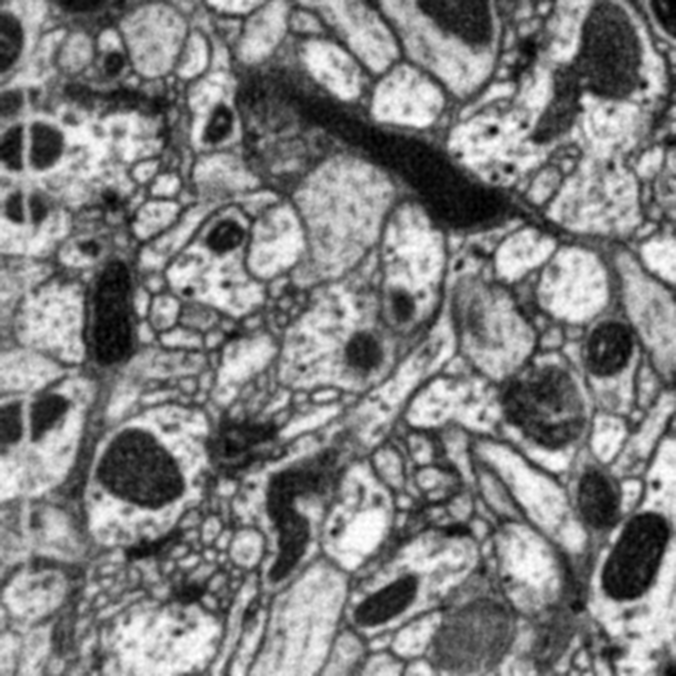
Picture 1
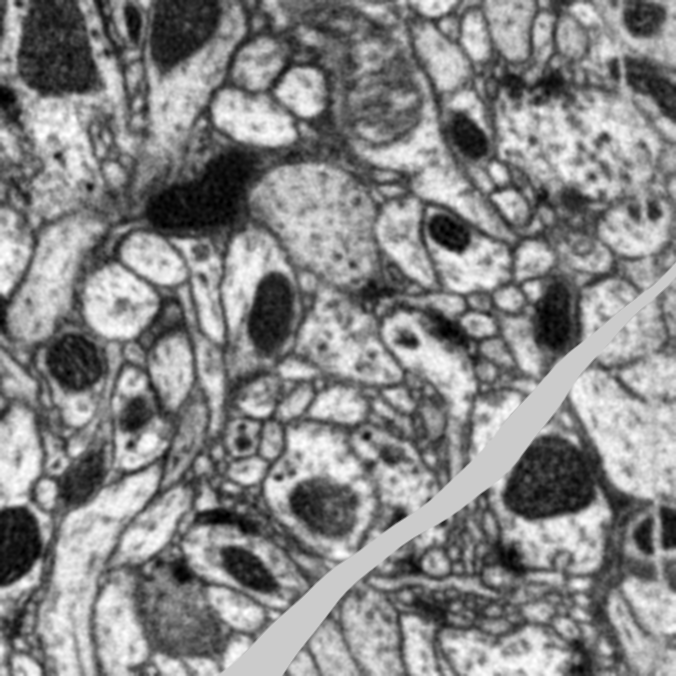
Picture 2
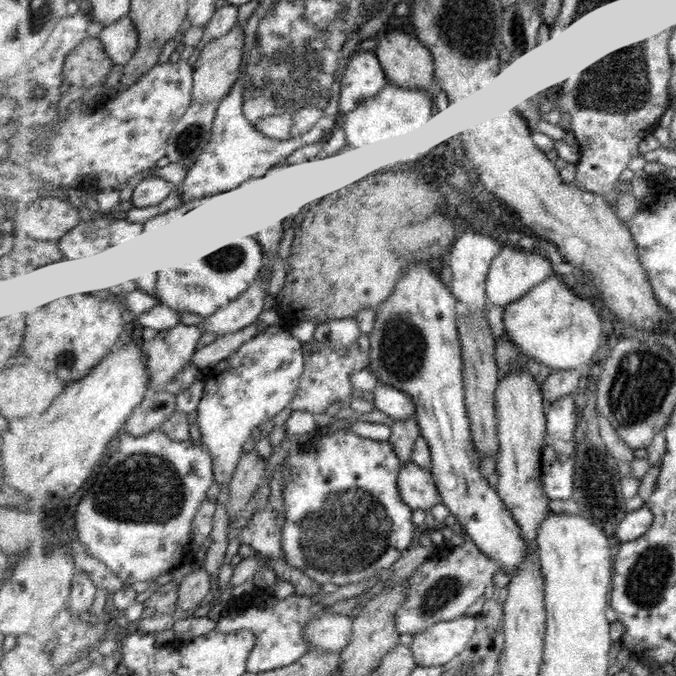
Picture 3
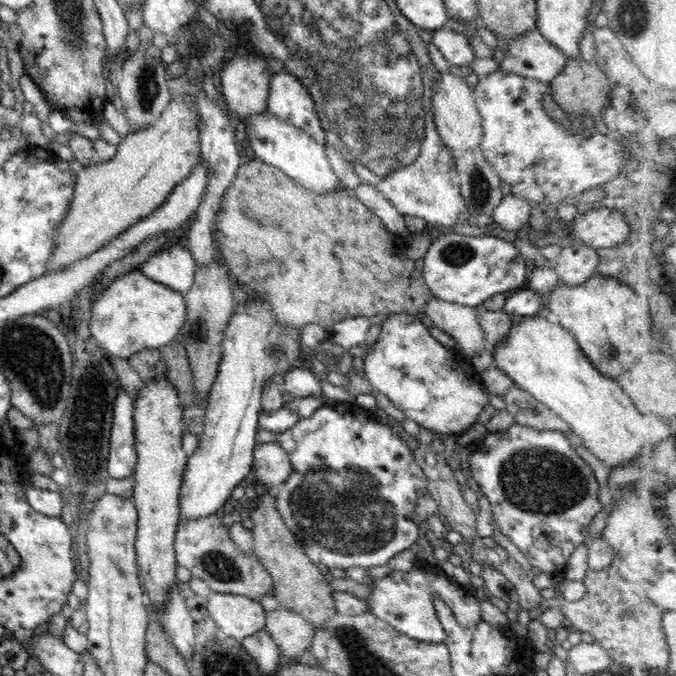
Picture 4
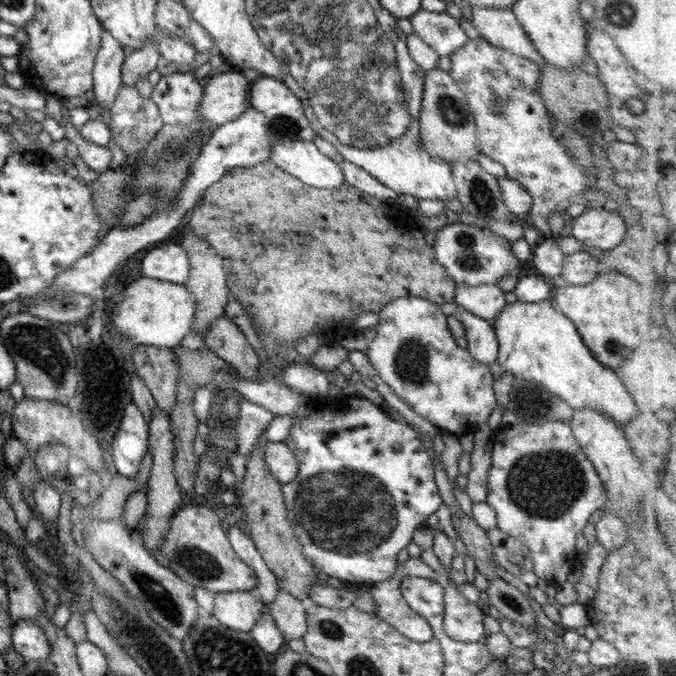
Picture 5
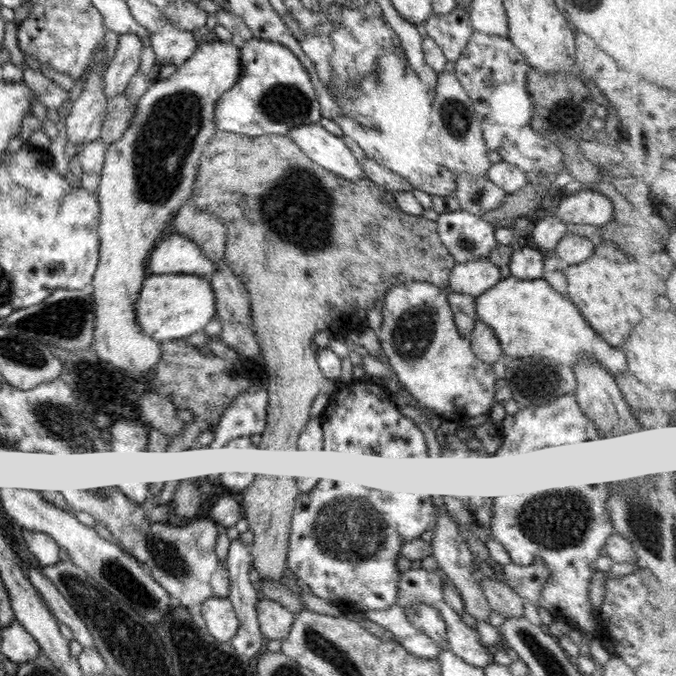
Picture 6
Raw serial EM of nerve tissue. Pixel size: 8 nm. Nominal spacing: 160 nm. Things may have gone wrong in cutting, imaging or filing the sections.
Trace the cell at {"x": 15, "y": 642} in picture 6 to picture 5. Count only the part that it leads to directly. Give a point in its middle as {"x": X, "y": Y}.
{"x": 27, "y": 641}

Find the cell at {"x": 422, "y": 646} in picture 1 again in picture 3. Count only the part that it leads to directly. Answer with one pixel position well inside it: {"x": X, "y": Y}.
{"x": 439, "y": 645}

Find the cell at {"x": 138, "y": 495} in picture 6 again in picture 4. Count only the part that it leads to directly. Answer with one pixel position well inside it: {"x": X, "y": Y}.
{"x": 122, "y": 456}

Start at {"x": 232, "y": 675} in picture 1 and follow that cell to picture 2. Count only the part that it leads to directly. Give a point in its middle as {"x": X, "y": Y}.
{"x": 417, "y": 653}

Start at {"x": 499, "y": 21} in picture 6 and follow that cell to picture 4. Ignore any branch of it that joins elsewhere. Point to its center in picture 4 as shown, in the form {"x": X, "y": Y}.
{"x": 530, "y": 54}

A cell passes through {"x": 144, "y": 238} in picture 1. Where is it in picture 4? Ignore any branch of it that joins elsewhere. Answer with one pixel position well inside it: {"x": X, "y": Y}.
{"x": 512, "y": 213}

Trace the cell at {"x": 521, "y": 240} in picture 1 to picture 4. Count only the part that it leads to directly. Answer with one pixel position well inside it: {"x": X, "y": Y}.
{"x": 173, "y": 267}

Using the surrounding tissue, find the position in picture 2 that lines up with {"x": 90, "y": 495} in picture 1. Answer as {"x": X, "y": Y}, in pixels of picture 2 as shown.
{"x": 592, "y": 507}

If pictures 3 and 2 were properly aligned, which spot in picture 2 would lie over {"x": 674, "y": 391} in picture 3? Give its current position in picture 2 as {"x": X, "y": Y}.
{"x": 33, "y": 374}

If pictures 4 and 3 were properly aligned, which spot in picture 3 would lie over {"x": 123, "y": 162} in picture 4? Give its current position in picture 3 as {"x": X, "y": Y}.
{"x": 559, "y": 179}

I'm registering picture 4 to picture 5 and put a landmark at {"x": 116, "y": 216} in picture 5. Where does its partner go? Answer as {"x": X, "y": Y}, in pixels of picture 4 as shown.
{"x": 120, "y": 212}

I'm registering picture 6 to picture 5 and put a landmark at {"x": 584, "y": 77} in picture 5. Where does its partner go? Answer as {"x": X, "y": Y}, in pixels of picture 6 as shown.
{"x": 566, "y": 65}

